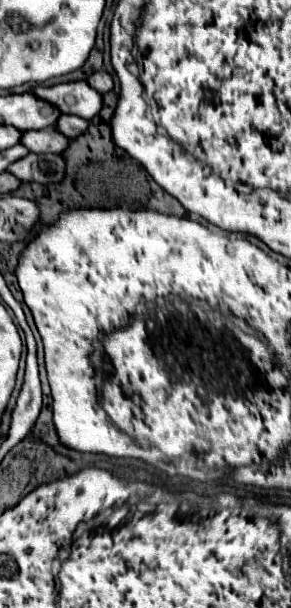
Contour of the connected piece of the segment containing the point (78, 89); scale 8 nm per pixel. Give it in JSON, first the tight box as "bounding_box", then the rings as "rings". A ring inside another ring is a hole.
{"bounding_box":[32,81,102,119],"rings":[[[86,81],[60,83],[52,87],[36,87],[32,93],[56,105],[62,113],[78,115],[82,119],[96,117],[102,105],[102,95],[96,89],[92,89]]]}

